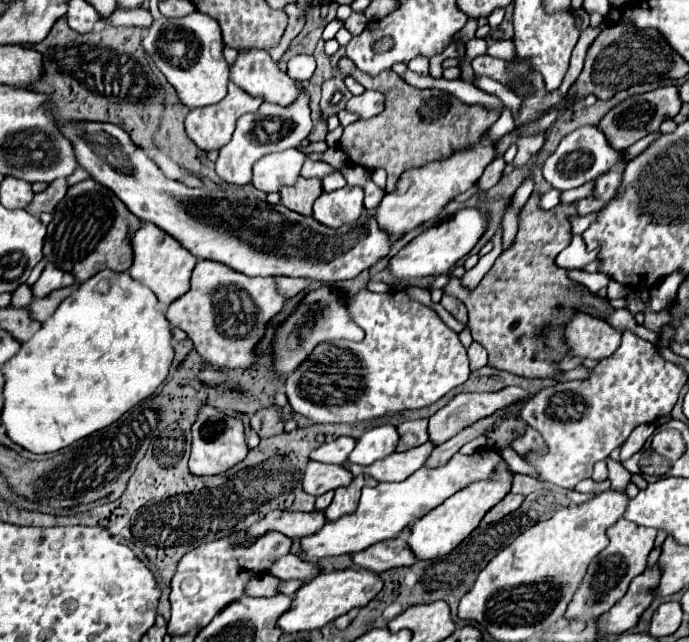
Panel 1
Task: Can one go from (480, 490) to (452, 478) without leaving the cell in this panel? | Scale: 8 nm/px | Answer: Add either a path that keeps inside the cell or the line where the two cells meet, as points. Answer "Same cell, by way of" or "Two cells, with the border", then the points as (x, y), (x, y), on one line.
Two cells, with the border (430, 511), (444, 503), (457, 491), (463, 490), (467, 485), (492, 477), (495, 467), (501, 461), (504, 461)

